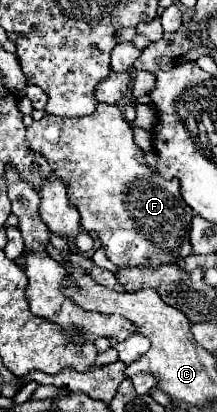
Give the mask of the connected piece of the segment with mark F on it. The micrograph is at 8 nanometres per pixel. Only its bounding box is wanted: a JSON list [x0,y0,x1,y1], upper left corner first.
[27,103,193,267]

